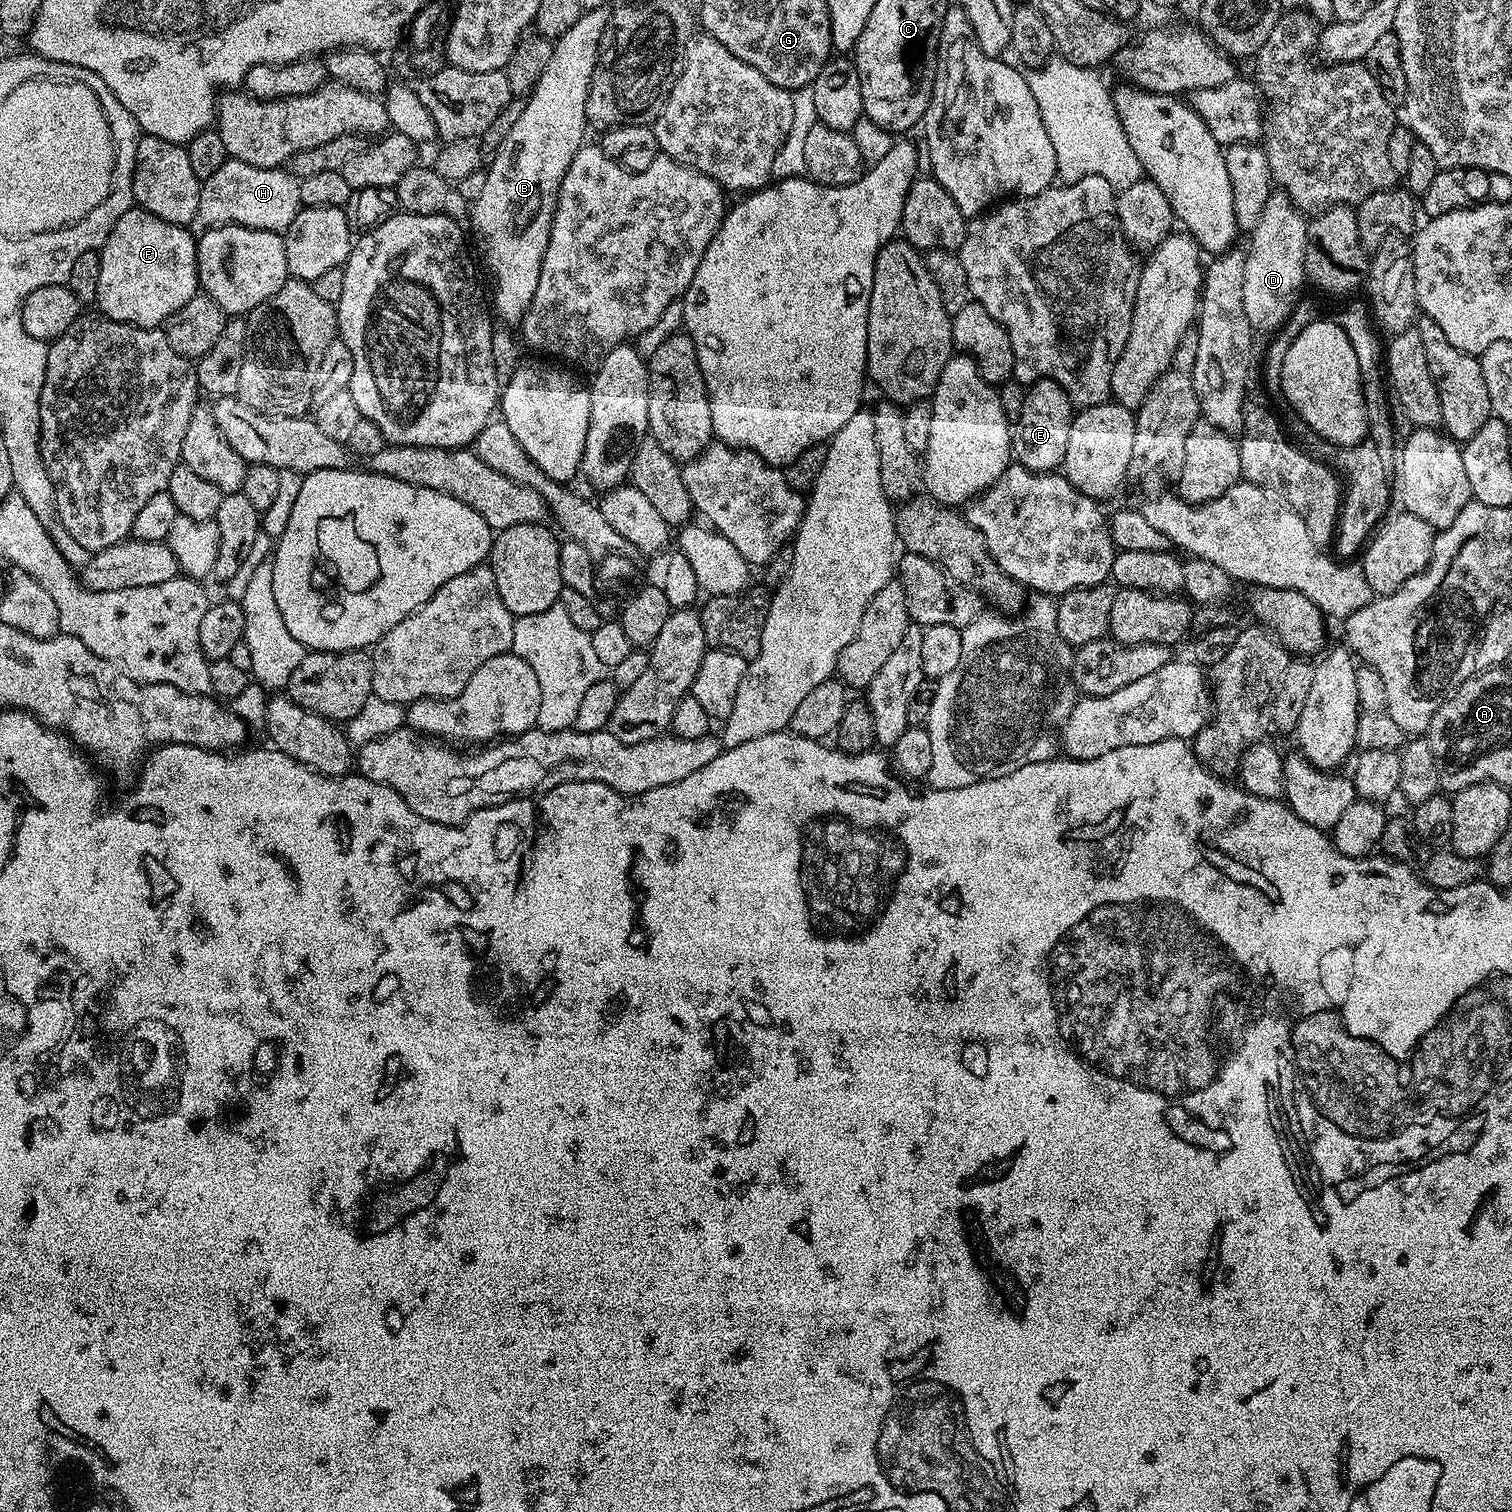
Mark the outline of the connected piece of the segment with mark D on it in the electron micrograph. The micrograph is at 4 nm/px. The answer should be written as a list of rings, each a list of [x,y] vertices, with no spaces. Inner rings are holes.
[[[1276,190],[1266,202],[1266,210],[1262,210],[1262,222],[1254,226],[1247,240],[1242,274],[1242,306],[1246,306],[1246,318],[1253,333],[1272,334],[1283,327],[1302,299],[1300,287],[1306,284],[1304,263],[1308,220],[1287,192]]]

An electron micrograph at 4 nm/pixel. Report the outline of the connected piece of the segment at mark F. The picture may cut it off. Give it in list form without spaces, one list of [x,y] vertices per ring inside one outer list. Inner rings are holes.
[[[134,206],[118,218],[114,230],[110,230],[110,238],[106,238],[103,248],[99,249],[102,271],[98,274],[98,294],[95,307],[111,320],[123,324],[133,324],[139,328],[159,328],[190,298],[198,294],[200,279],[198,278],[198,262],[196,261],[195,235],[188,233],[183,224],[162,222],[145,208]]]

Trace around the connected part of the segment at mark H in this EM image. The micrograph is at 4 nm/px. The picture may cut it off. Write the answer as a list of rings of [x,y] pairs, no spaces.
[[[229,158],[224,161],[222,166],[218,166],[218,170],[214,170],[214,174],[210,174],[208,180],[201,183],[196,215],[199,223],[202,222],[201,225],[204,226],[237,224],[254,230],[270,230],[283,234],[288,231],[290,222],[294,222],[294,218],[300,213],[301,207],[300,181],[290,175],[283,167],[259,168]]]

